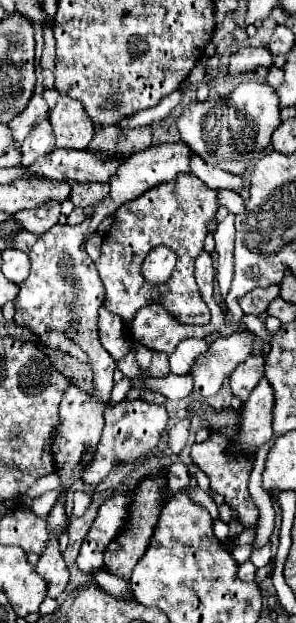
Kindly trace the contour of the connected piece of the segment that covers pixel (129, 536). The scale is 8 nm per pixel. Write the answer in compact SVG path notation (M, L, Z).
M155 475L155 477L147 477L147 479L139 481L139 487L135 489L135 503L131 503L131 527L127 527L127 531L123 531L123 535L117 539L117 543L113 543L107 549L107 563L111 563L109 573L119 575L127 581L131 579L131 571L133 571L135 563L143 557L143 551L147 549L147 543L151 539L151 531L155 529L155 521L159 519L165 487L167 487L165 475Z

